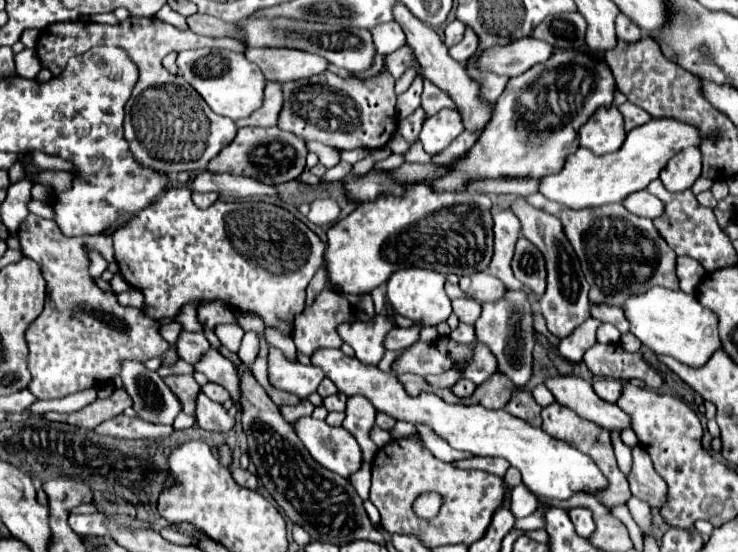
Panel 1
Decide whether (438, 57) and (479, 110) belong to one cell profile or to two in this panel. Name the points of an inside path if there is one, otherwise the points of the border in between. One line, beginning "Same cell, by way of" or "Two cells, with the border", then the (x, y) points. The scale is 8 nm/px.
Same cell, by way of (461, 83)

